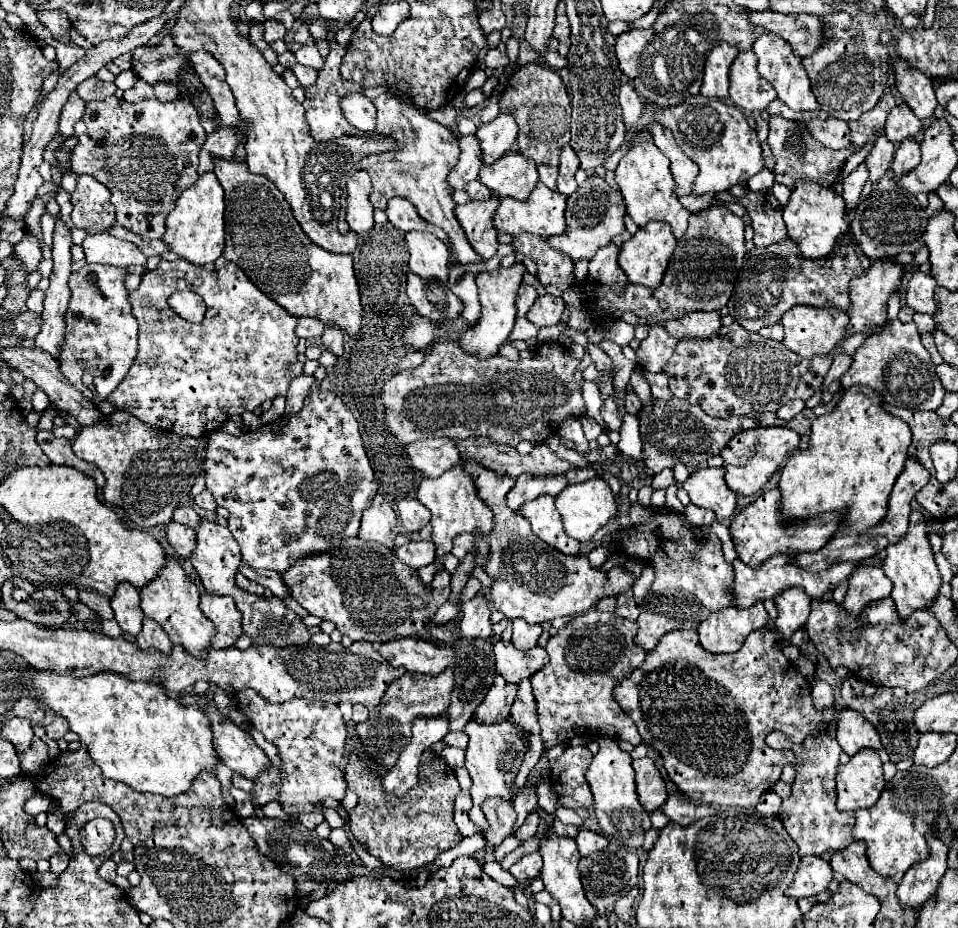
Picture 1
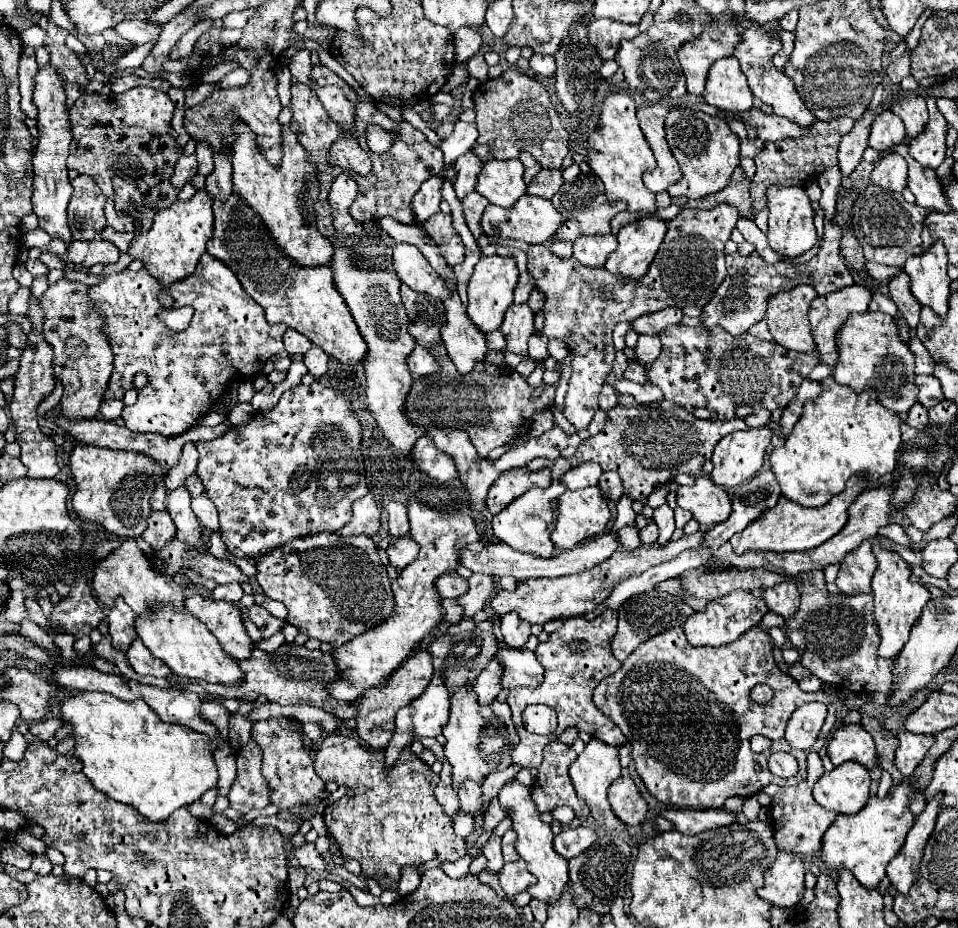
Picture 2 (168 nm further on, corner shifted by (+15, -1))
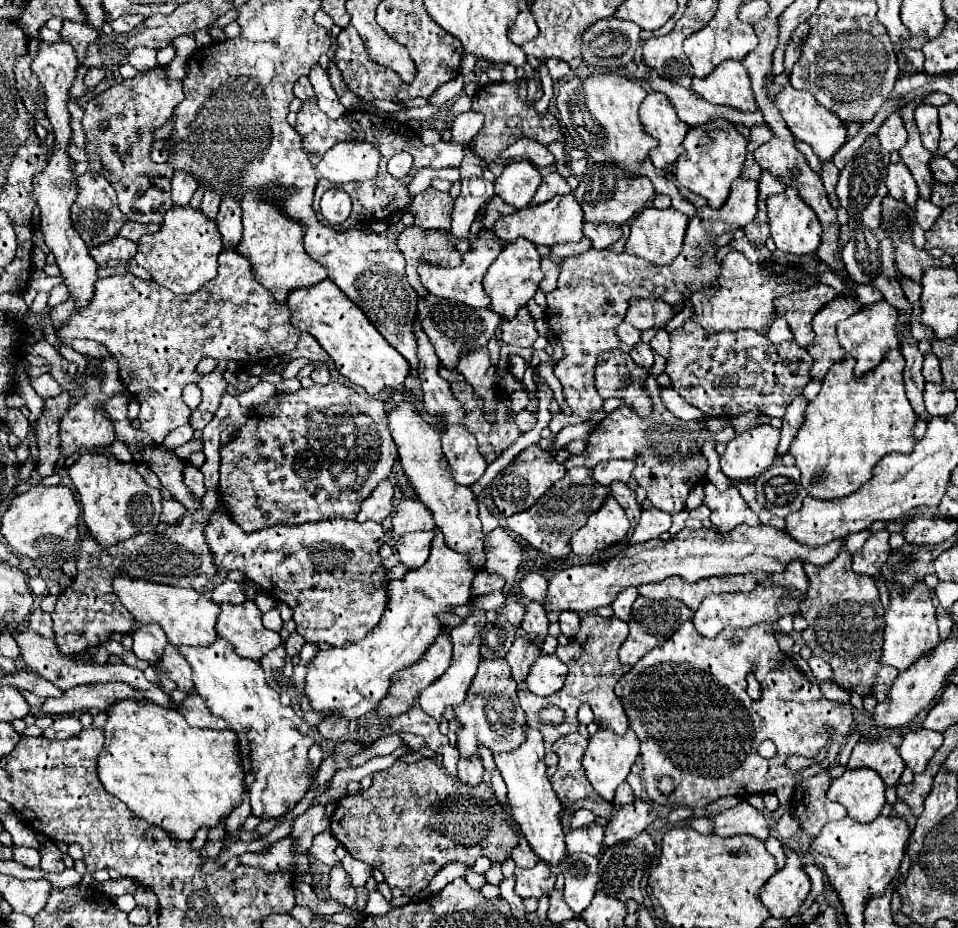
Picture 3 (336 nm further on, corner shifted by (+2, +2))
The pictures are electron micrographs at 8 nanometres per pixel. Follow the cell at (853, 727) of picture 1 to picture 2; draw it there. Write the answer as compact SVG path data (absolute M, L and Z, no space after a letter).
M841 725L829 741L827 755L835 767L847 761L861 763L865 769L879 765L875 741L861 725Z

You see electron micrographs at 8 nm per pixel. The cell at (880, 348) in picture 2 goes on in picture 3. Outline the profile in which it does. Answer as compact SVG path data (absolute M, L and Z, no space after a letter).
M882 300L876 304L864 306L862 312L838 322L840 346L846 350L848 356L852 356L856 360L854 372L858 374L858 378L862 378L870 370L874 370L886 358L888 352L900 350L900 340L896 334L896 320L898 320L898 310Z

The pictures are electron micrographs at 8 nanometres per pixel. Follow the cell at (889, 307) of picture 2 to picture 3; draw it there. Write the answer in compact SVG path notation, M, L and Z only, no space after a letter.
M858 286L856 288L856 298L862 300L862 304L876 304L878 300L882 300L882 292L876 290L876 288L870 288L870 286Z

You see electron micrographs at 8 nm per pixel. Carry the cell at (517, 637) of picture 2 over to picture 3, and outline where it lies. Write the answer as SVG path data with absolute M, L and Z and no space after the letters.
M528 602L526 604L526 614L524 620L520 624L520 628L528 634L528 636L546 636L548 634L548 618L544 608L540 606L540 602Z

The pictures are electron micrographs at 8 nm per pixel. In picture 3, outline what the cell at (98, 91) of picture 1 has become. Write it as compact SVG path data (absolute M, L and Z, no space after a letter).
M64 20L60 36L74 48L78 60L84 62L84 58L88 54L88 46L98 38L98 32L92 32L92 28L86 28L86 24L82 24L82 22Z

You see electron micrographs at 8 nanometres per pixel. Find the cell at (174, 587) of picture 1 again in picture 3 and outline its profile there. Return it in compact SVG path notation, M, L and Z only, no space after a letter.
M218 636L210 646L178 646L178 652L192 666L198 694L238 736L252 814L276 818L292 810L312 784L306 780L308 748L316 742L312 728L290 706L280 704L278 692L266 684L262 664L238 656L228 640Z

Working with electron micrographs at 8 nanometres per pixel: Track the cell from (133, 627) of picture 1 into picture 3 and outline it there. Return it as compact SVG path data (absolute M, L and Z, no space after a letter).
M156 622L154 624L138 626L138 630L132 632L132 638L134 638L132 652L140 660L146 660L150 664L154 664L154 660L158 660L158 656L162 654L162 648L168 642L166 634L162 632L162 628Z

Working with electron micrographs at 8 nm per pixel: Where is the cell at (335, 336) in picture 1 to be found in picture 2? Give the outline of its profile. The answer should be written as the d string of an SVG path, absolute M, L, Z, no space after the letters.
M313 345L311 351L303 357L303 363L307 365L307 371L309 371L315 379L319 379L319 377L325 375L325 371L327 371L329 357L325 355L325 351L321 351L321 349L317 349L317 347Z

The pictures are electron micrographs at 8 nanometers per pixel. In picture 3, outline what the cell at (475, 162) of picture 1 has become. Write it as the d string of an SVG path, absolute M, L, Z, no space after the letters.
M428 188L426 192L414 196L410 202L410 212L414 214L414 224L424 230L450 230L454 200L448 192Z

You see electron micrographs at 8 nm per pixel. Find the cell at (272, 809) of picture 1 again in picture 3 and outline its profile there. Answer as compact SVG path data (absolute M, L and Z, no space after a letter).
M320 832L320 834L314 836L312 848L308 850L308 854L312 858L316 858L318 862L322 862L322 864L326 864L326 866L332 868L336 862L340 862L336 858L336 854L334 854L336 846L338 846L338 840L332 836L332 832Z

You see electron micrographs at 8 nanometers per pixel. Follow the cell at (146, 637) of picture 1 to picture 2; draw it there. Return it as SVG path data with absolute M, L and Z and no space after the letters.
M141 639L133 641L133 645L127 651L127 657L139 675L153 675L153 677L163 677L163 679L171 677L169 667L165 667L161 659L153 657L151 651L141 643Z

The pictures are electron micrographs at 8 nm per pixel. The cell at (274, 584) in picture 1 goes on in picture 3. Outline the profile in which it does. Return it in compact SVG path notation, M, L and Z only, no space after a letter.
M208 490L202 498L202 504L194 512L186 512L186 516L176 524L168 526L162 534L136 534L128 540L116 542L110 548L100 548L100 542L92 536L84 536L78 552L78 574L72 580L72 586L60 592L56 610L52 612L56 644L62 654L76 654L88 650L90 646L104 644L112 632L132 632L136 628L134 616L120 604L118 597L112 592L112 578L120 570L122 574L130 574L134 578L142 576L146 580L170 584L170 586L192 586L194 590L202 590L214 578L214 554L206 542L206 526L210 514L218 508L218 492Z

